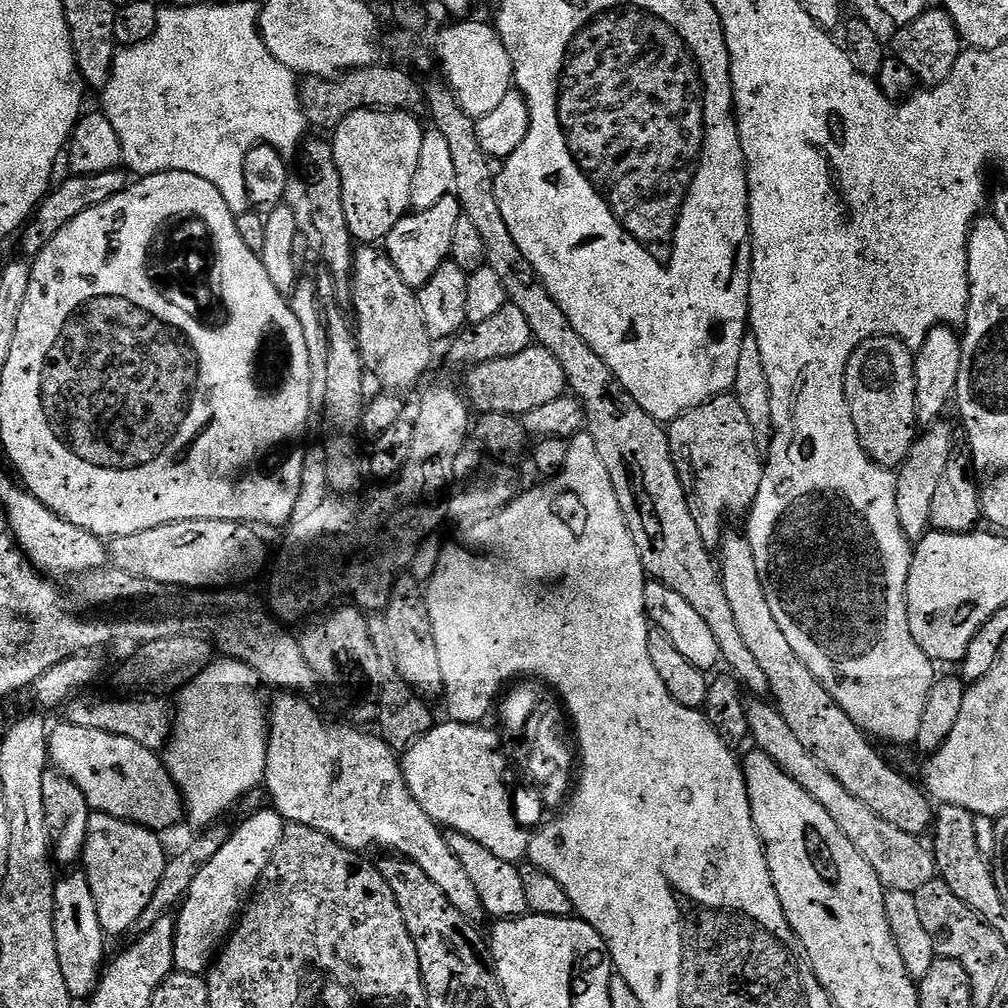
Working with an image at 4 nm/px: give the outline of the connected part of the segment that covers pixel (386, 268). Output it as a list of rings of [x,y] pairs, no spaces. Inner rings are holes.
[[[360,246],[356,248],[356,256],[352,260],[352,274],[350,277],[350,285],[352,284],[352,302],[356,306],[354,308],[354,323],[356,326],[356,337],[360,343],[360,353],[364,359],[364,367],[369,373],[372,372],[384,384],[389,384],[389,389],[400,390],[396,388],[404,388],[407,384],[415,382],[419,376],[424,376],[428,372],[428,367],[432,364],[432,344],[434,344],[434,337],[428,332],[426,326],[426,318],[422,318],[422,306],[420,305],[420,297],[417,289],[411,288],[406,282],[406,278],[402,278],[402,274],[398,274],[398,266],[394,266],[394,262],[388,257],[387,251],[381,250],[376,246]]]

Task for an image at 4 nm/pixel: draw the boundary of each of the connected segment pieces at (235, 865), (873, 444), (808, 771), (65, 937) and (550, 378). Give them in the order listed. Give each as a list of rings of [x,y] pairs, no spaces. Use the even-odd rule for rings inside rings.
[[[271,806],[261,807],[235,829],[231,829],[226,846],[202,866],[202,874],[194,878],[188,895],[175,913],[176,941],[174,942],[175,971],[200,974],[213,963],[222,945],[232,935],[251,895],[260,883],[266,866],[274,858],[284,837],[286,822]]]
[[[871,336],[850,354],[850,362],[844,375],[844,393],[850,414],[854,418],[854,430],[871,460],[895,469],[904,463],[910,454],[912,443],[918,438],[916,423],[916,383],[914,366],[916,357],[913,349],[907,348],[897,336]]]
[[[765,700],[751,701],[748,704],[751,743],[756,743],[753,745],[759,751],[770,754],[777,760],[802,786],[802,790],[806,790],[810,798],[814,798],[818,806],[822,806],[822,810],[826,810],[826,814],[830,814],[830,818],[838,822],[842,834],[846,834],[846,838],[854,842],[858,854],[862,854],[862,858],[866,858],[866,862],[874,866],[874,874],[878,874],[885,889],[890,892],[906,890],[915,894],[922,886],[926,886],[926,882],[937,879],[936,858],[929,845],[919,836],[911,836],[906,834],[906,830],[898,830],[898,826],[890,826],[890,822],[874,814],[874,810],[870,810],[866,802],[854,798],[854,794],[850,794],[846,786],[842,786],[842,782],[838,782],[838,778],[834,778],[834,774],[830,774],[830,770],[826,770],[826,766],[822,766],[822,762],[814,758],[814,754],[807,752],[802,742],[798,742],[797,735],[794,734],[794,730],[790,730],[786,718],[782,718],[775,703]]]
[[[72,870],[69,876],[61,875],[54,890],[54,942],[58,950],[58,966],[62,966],[62,978],[66,978],[66,990],[73,1001],[87,1001],[100,982],[104,958],[106,933],[98,922],[98,902],[94,902],[94,890],[90,890],[88,875],[83,870]]]
[[[533,346],[514,354],[510,358],[498,358],[482,362],[471,369],[466,395],[468,403],[477,413],[501,412],[523,418],[530,410],[554,402],[554,398],[565,395],[568,379],[558,358],[550,350]]]

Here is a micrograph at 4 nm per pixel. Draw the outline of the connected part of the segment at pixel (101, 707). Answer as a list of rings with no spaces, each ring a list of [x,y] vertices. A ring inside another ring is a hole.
[[[77,694],[67,701],[67,723],[86,726],[90,730],[102,730],[110,734],[118,734],[122,738],[130,738],[146,750],[159,753],[172,738],[174,727],[174,708],[163,700],[163,695],[148,694],[145,700],[111,700],[108,696],[88,696]]]

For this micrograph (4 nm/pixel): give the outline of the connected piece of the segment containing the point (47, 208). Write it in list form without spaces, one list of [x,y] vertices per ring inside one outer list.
[[[123,167],[111,168],[102,174],[90,174],[89,176],[68,174],[68,177],[61,184],[59,181],[41,200],[39,208],[36,209],[28,223],[24,225],[22,237],[24,236],[25,254],[23,253],[23,255],[34,258],[42,249],[50,246],[50,238],[54,238],[54,234],[58,234],[58,230],[62,230],[62,226],[74,222],[74,218],[78,218],[78,214],[82,214],[88,208],[93,208],[110,198],[114,198],[114,194],[125,192],[129,183],[129,173]]]

